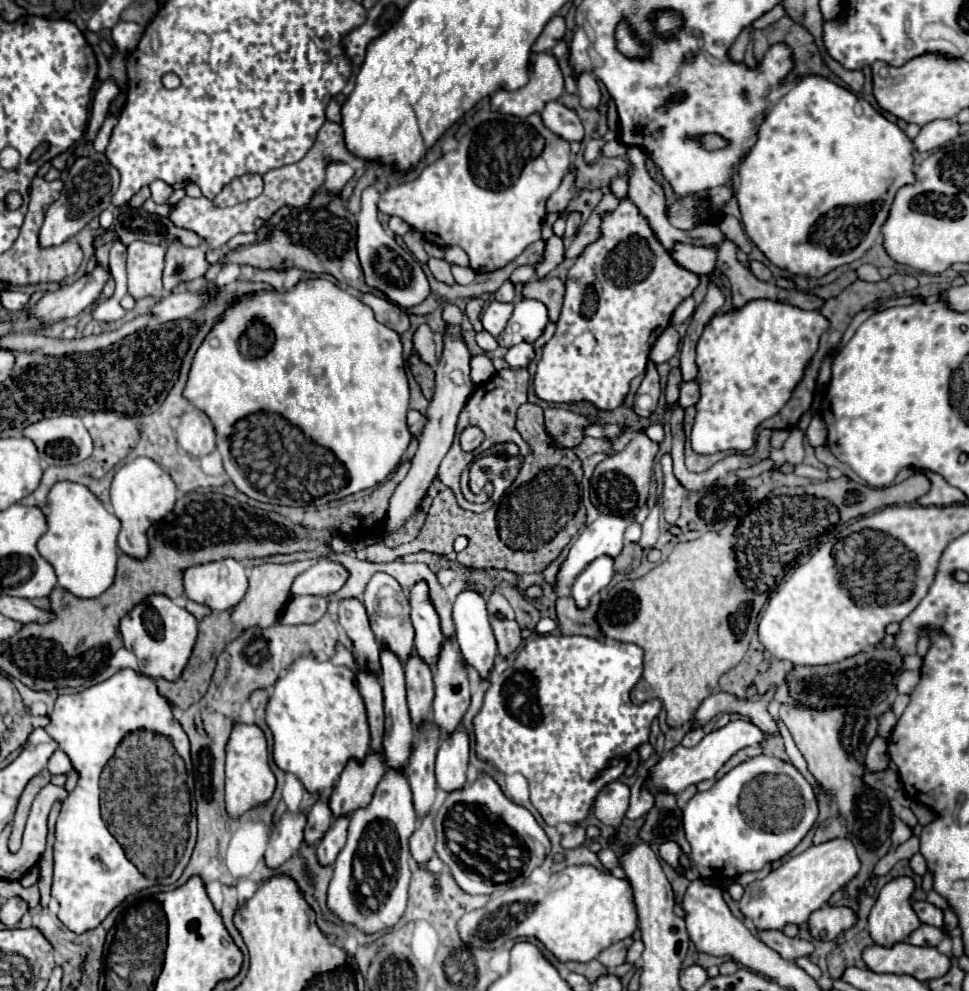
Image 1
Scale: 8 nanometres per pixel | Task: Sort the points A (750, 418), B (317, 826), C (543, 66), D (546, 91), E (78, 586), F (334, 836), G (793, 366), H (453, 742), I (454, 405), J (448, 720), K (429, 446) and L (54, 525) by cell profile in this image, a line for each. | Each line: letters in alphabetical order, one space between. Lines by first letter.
A G
B
C D
E L
F
H
I K
J

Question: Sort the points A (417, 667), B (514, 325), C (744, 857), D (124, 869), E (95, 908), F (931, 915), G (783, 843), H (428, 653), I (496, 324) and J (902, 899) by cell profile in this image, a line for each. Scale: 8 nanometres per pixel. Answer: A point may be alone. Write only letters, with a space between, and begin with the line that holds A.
A
B
C G
D E
F
H
I
J

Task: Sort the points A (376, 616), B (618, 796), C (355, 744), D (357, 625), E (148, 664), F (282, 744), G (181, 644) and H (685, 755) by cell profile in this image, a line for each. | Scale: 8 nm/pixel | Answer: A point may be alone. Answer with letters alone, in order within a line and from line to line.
A
B
C F
D
E G
H

